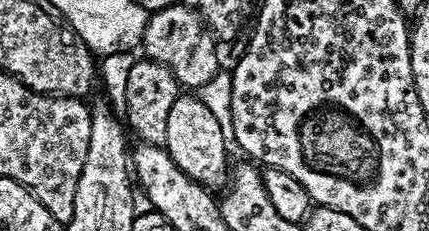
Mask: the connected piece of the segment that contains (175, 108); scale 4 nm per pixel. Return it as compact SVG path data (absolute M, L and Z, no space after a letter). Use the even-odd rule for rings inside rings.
M180 93L176 101L172 101L172 109L168 109L168 133L164 144L166 151L184 171L201 187L222 189L228 183L228 167L226 171L226 143L228 137L216 122L216 116L208 110L208 105L194 93Z

